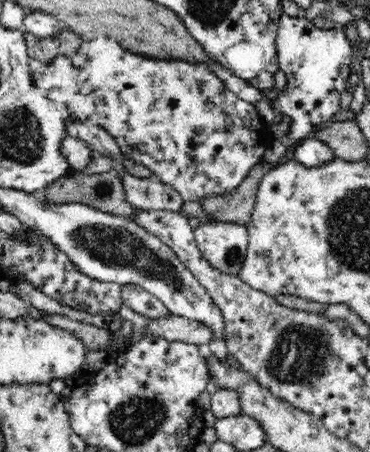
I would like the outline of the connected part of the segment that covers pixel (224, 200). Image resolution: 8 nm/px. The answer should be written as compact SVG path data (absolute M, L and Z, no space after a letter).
M262 160L255 164L250 173L234 190L200 196L196 201L202 207L203 218L247 228L251 221L259 183L272 168L273 165Z

